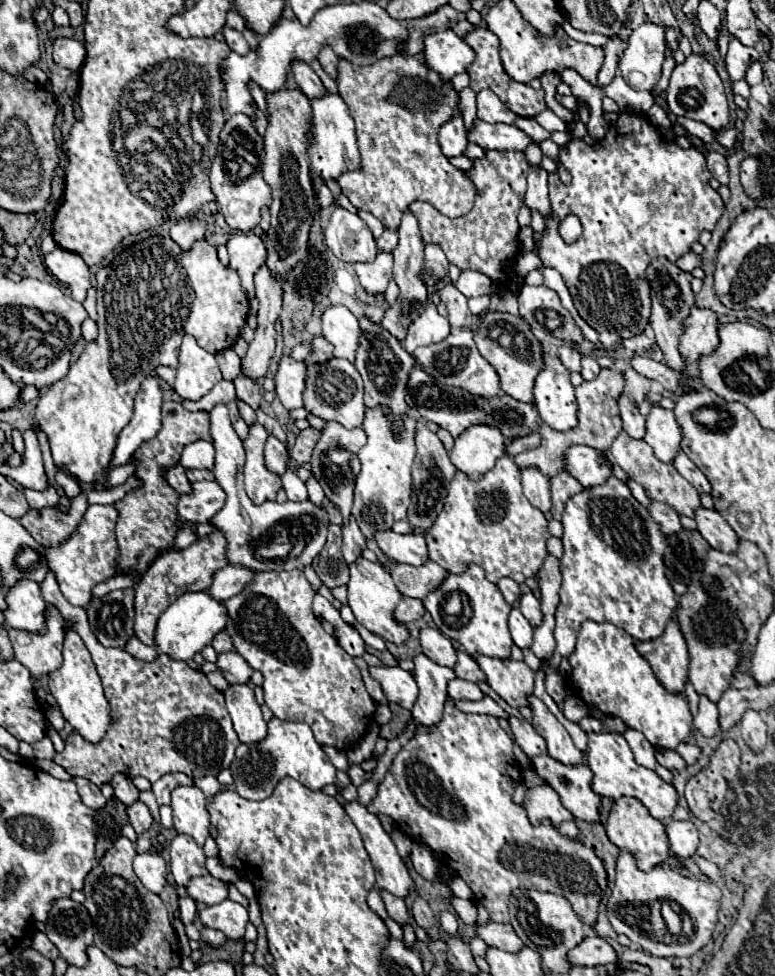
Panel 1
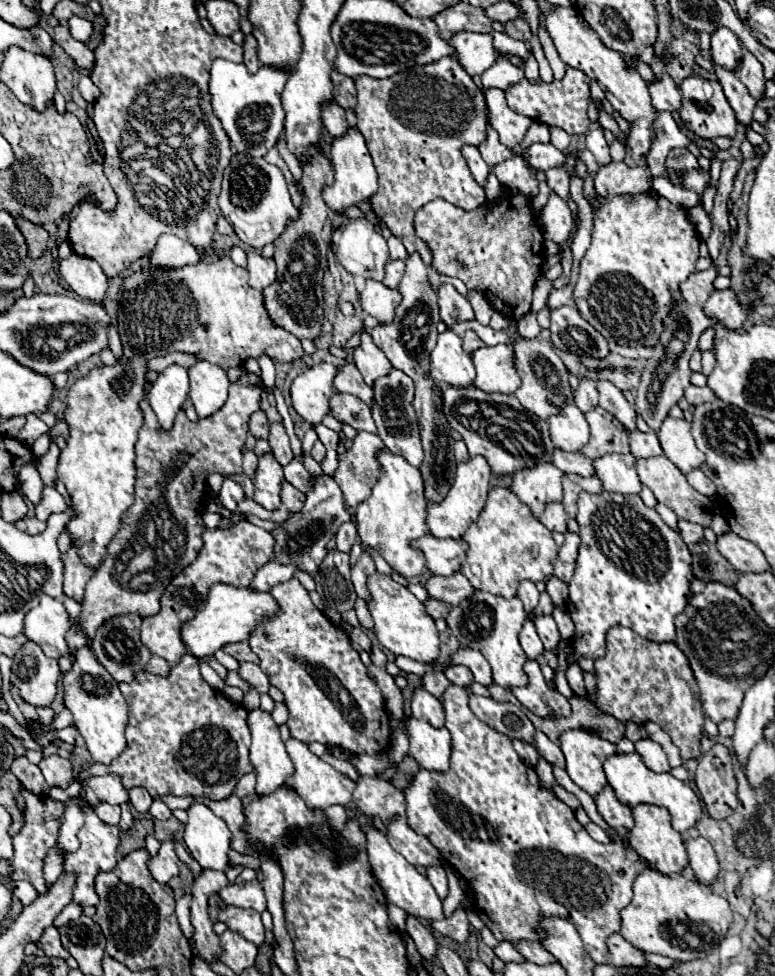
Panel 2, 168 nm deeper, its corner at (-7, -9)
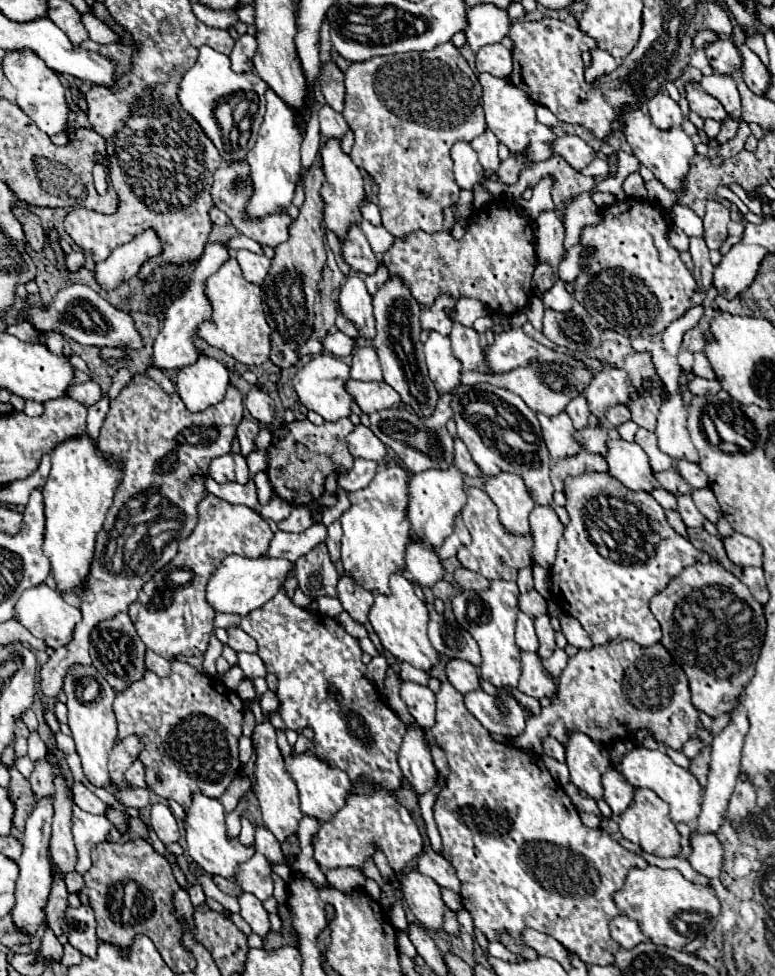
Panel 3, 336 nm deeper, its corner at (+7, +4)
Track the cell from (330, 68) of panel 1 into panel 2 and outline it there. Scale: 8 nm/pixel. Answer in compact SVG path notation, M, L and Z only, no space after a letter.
M332 70L330 74L334 84L334 98L342 108L354 108L356 106L356 86L354 80L340 74L338 70Z

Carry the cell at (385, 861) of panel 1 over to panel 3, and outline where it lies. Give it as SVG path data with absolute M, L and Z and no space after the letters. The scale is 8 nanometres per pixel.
M410 871L406 875L394 873L394 881L400 883L404 899L416 921L426 927L426 931L442 931L448 907L436 881L418 871Z

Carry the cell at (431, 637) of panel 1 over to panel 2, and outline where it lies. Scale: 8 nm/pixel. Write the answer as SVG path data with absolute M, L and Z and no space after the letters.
M448 664L444 674L452 684L458 684L458 686L468 686L472 682L472 672L460 664Z

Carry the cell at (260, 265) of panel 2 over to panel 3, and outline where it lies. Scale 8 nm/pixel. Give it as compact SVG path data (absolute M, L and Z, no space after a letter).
M240 249L236 253L236 259L238 259L240 267L242 267L244 279L250 281L250 283L256 283L256 285L260 285L266 279L270 263L272 263L266 255L256 255L256 253L246 251L246 249Z

